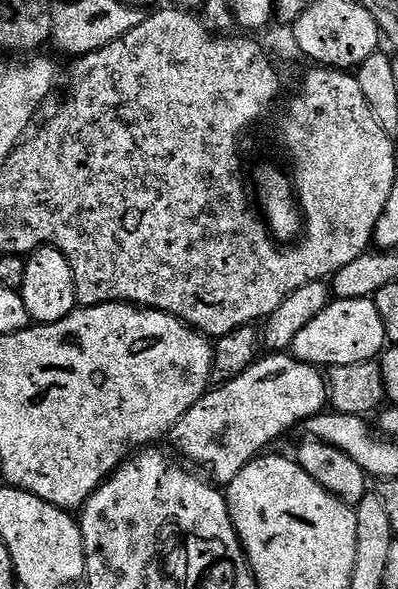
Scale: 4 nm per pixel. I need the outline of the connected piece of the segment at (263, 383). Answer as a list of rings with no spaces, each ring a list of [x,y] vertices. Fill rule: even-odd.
[[[271,352],[266,356],[260,357],[249,369],[241,372],[241,376],[208,389],[203,398],[197,400],[197,404],[193,404],[193,408],[189,408],[181,420],[177,420],[169,435],[169,442],[180,450],[178,453],[188,463],[200,462],[211,469],[210,477],[216,483],[231,483],[250,462],[254,462],[268,449],[266,446],[270,442],[277,441],[298,422],[299,425],[306,424],[313,416],[324,413],[326,406],[323,405],[329,402],[329,382],[324,375],[323,378],[319,375],[322,374],[320,367],[299,362],[287,352]]]

